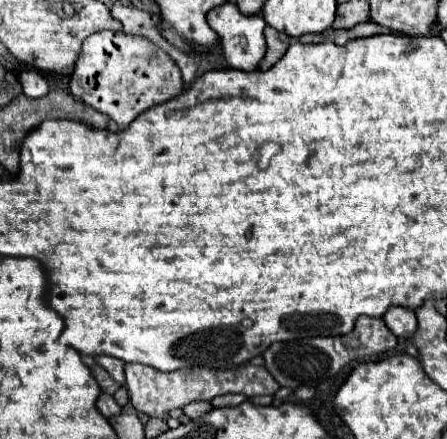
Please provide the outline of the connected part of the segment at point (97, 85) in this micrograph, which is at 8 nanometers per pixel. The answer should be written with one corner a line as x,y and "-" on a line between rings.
99,31
83,41
83,51
69,79
69,91
83,103
113,119
119,129
125,129
145,109
179,95
183,91
183,79
173,59
149,43
149,39

